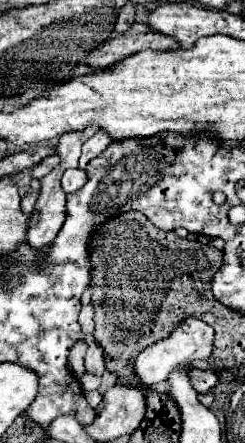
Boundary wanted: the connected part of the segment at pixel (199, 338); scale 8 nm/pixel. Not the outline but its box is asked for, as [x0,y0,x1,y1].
[132,317,214,385]

